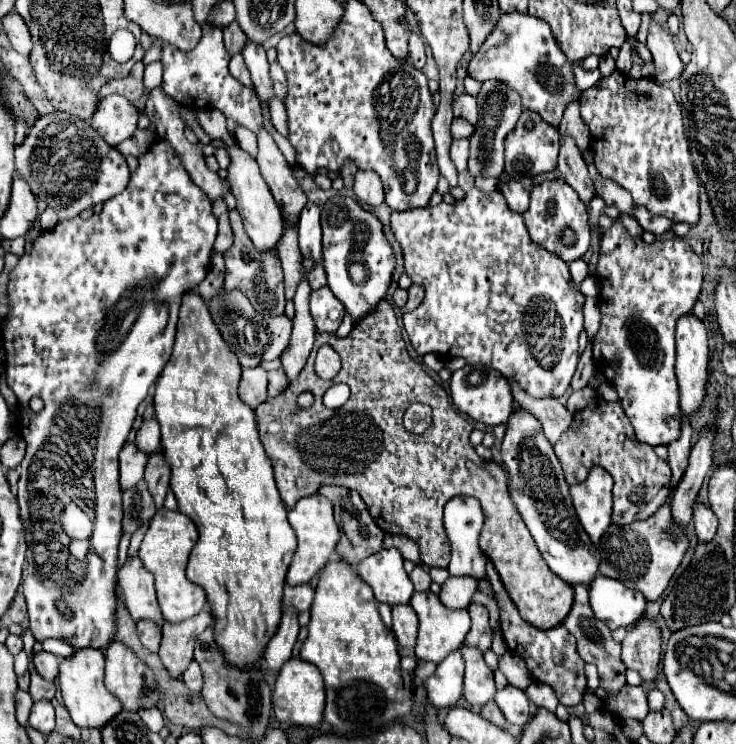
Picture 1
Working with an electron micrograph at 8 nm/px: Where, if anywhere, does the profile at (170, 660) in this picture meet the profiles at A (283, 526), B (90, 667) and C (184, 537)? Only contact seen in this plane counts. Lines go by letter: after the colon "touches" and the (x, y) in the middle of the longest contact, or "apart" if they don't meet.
A: touches (211, 615)
B: apart
C: touches (188, 618)

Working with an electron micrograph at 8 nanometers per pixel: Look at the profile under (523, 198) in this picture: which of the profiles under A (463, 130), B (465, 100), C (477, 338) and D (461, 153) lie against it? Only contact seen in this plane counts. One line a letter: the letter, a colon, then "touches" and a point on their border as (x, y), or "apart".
A: apart
B: apart
C: touches (507, 203)
D: apart

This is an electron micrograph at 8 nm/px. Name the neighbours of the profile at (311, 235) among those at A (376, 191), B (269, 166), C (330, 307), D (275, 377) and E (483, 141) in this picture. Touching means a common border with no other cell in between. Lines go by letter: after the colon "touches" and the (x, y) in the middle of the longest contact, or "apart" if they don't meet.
A: apart
B: touches (299, 214)
C: apart
D: apart
E: apart

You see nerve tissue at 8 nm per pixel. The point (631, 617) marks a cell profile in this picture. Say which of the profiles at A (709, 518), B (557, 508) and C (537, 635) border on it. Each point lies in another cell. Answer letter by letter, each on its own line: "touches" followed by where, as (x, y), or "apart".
A: apart
B: touches (594, 578)
C: apart

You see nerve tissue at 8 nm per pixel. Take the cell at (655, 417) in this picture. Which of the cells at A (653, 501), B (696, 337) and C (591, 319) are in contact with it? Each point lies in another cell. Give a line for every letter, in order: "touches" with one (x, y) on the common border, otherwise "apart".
A: touches (633, 427)
B: touches (675, 363)
C: touches (601, 319)

